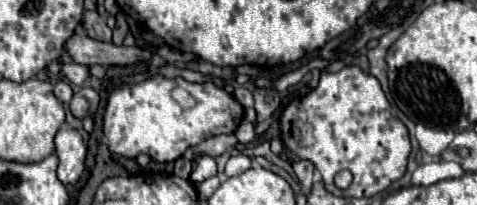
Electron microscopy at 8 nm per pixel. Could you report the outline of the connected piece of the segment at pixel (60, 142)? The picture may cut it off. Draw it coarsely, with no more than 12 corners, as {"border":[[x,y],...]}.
{"border":[[70,126],[54,144],[58,180],[74,184],[84,172],[86,144]]}

